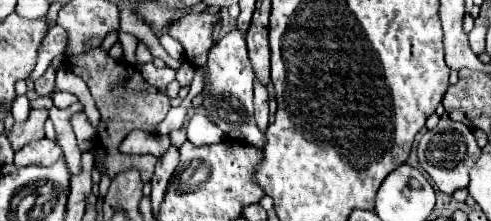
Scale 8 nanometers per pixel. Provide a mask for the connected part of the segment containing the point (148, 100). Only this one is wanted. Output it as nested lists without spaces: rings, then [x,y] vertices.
[[[93,48],[93,50],[87,50],[79,56],[71,56],[71,58],[67,58],[67,62],[69,62],[67,68],[87,82],[87,86],[97,102],[97,108],[101,112],[101,122],[99,122],[95,140],[97,140],[97,146],[105,152],[105,160],[103,162],[95,160],[95,168],[99,172],[105,172],[109,178],[115,178],[117,174],[135,168],[135,170],[139,170],[141,180],[149,182],[153,176],[153,168],[157,164],[157,158],[151,154],[145,154],[145,156],[123,154],[123,152],[119,152],[119,144],[135,128],[155,134],[159,122],[163,122],[163,118],[167,116],[167,110],[171,108],[169,98],[161,90],[147,84],[141,76],[139,68],[131,68],[127,64],[113,60],[101,48]]]

